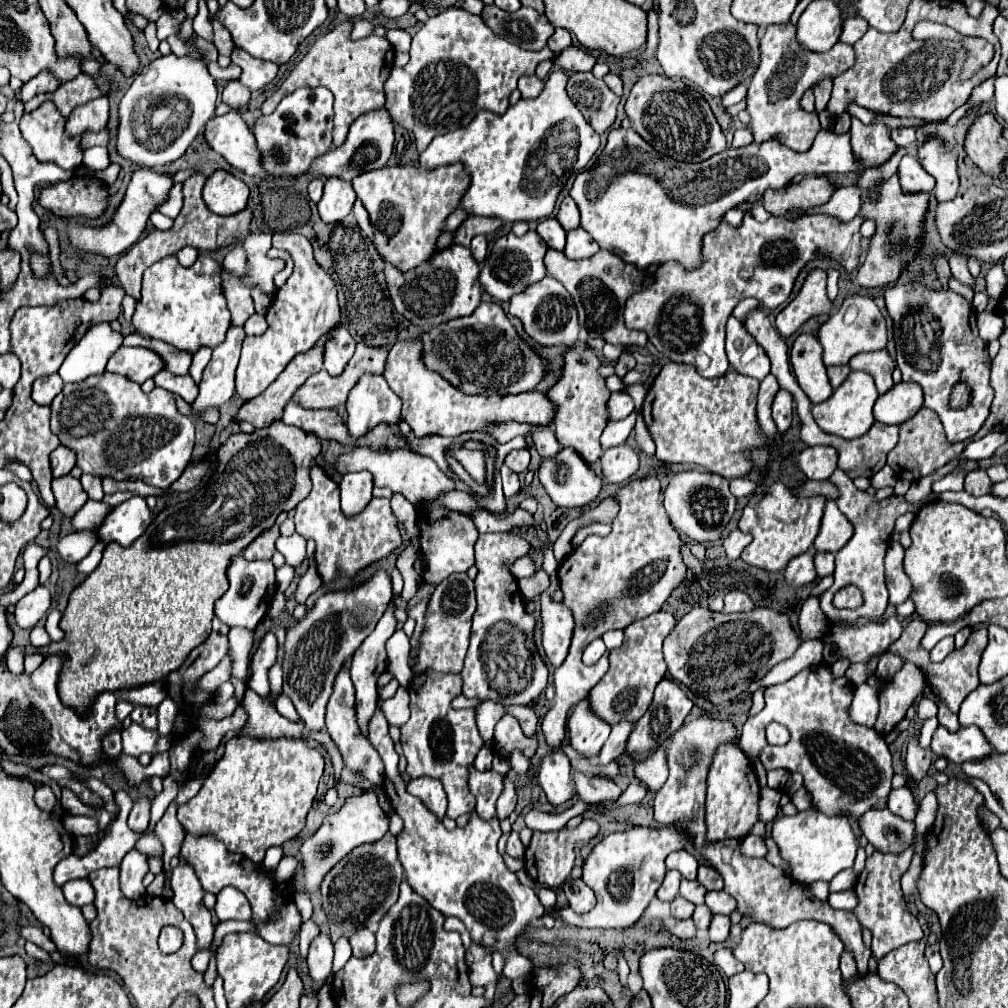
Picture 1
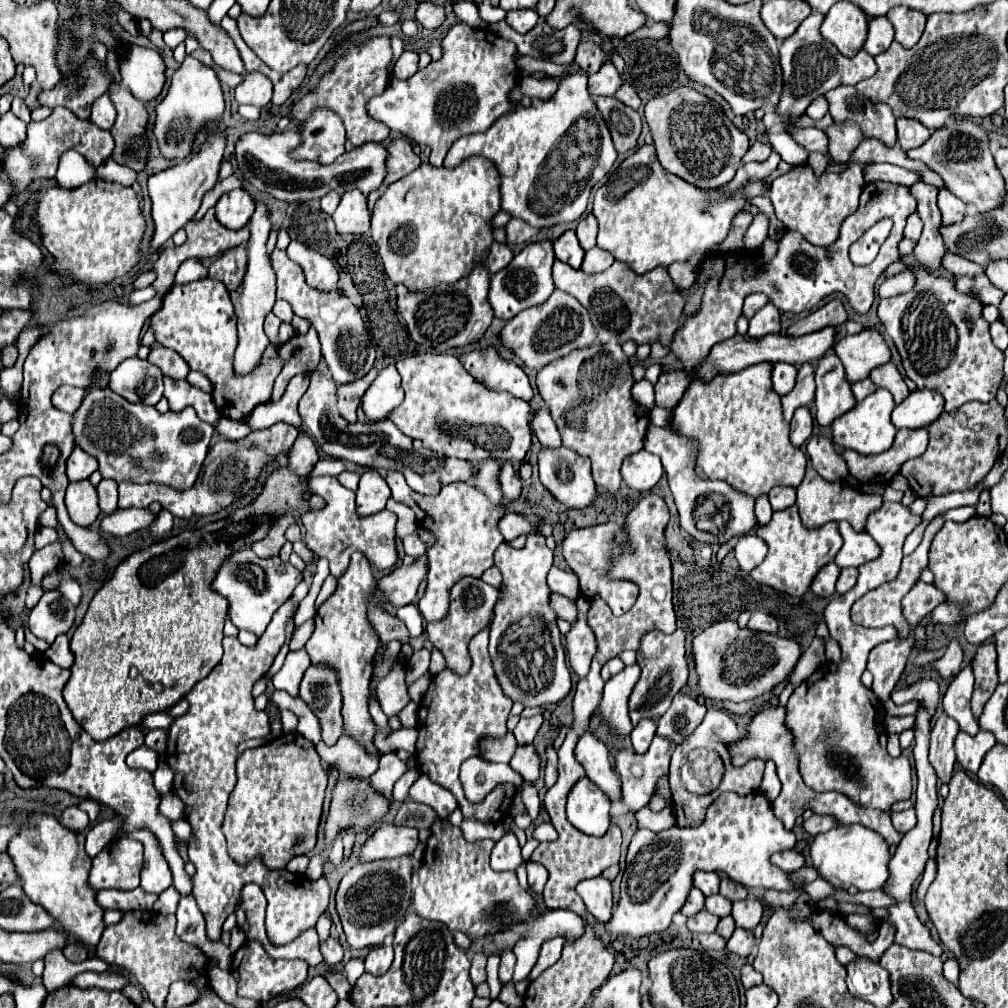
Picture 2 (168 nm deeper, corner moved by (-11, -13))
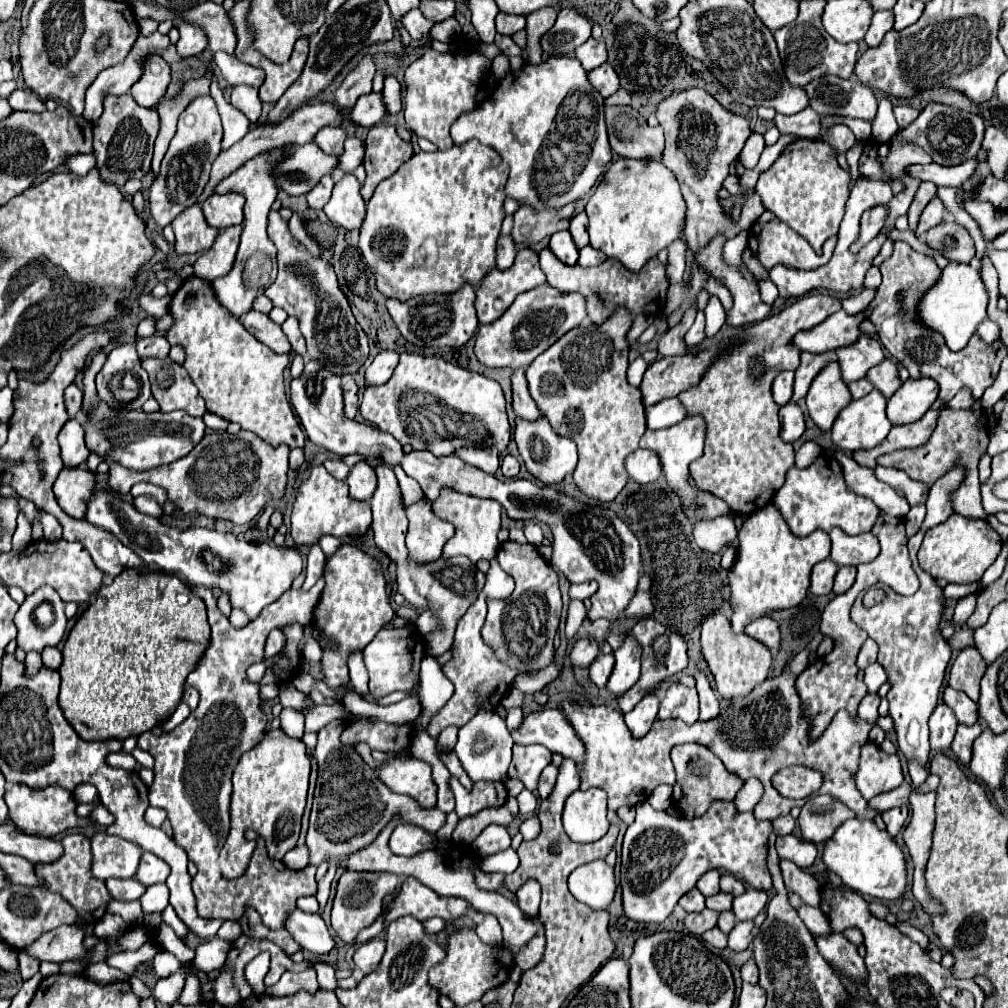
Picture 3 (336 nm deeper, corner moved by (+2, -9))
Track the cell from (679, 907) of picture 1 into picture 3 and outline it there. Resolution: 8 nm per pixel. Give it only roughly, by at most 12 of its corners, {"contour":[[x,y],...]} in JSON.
{"contour":[[712,909],[690,913],[684,925],[690,933],[702,935],[716,927],[718,913]]}

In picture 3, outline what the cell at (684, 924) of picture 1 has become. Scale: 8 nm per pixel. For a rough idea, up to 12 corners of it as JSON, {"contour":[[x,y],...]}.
{"contour":[[718,927],[702,935],[708,945],[724,949],[726,937]]}

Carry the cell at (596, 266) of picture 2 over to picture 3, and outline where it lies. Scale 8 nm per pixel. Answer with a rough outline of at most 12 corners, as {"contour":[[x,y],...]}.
{"contour":[[586,245],[580,249],[578,265],[592,267],[608,257],[602,251]]}

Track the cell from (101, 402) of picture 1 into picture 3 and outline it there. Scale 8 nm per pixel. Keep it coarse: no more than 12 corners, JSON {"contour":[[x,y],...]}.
{"contour":[[186,411],[86,417],[86,445],[128,469],[186,457],[204,421]]}

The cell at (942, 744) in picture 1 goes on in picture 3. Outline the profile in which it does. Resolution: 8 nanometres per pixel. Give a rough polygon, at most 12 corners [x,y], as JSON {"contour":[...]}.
{"contour":[[980,723],[958,725],[952,751],[970,763],[972,743],[982,733]]}

